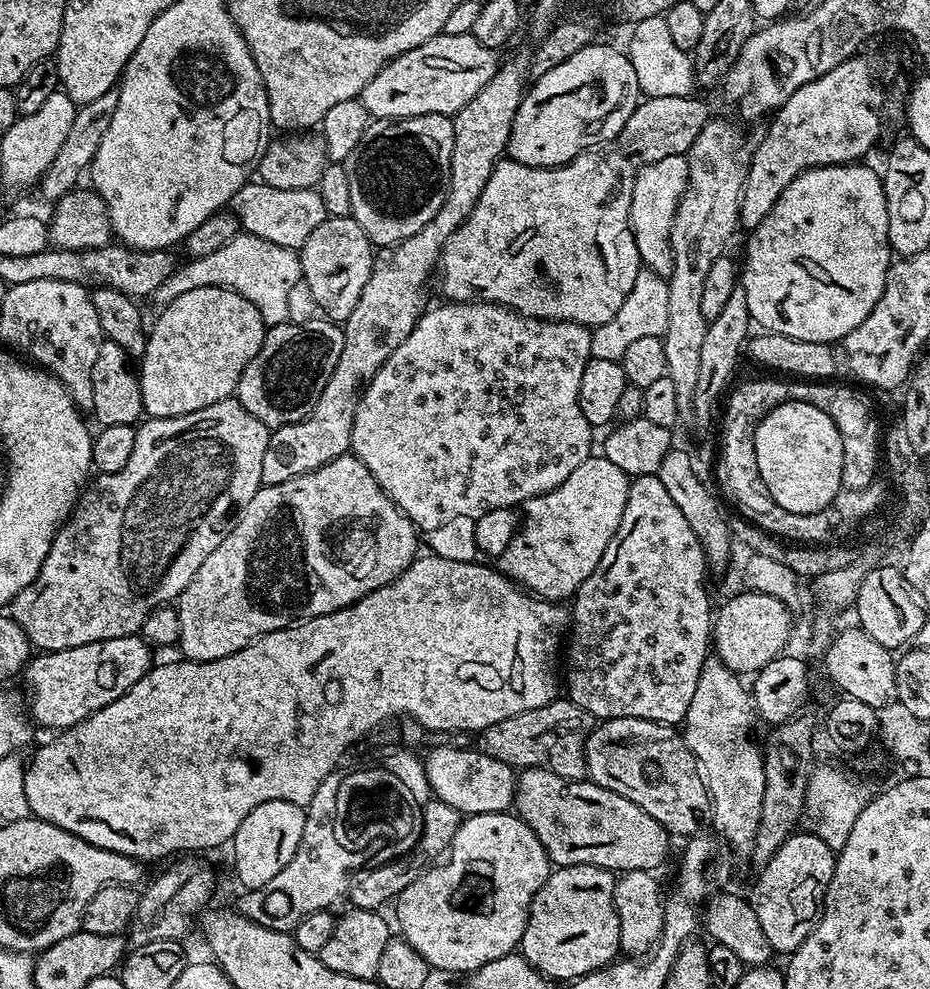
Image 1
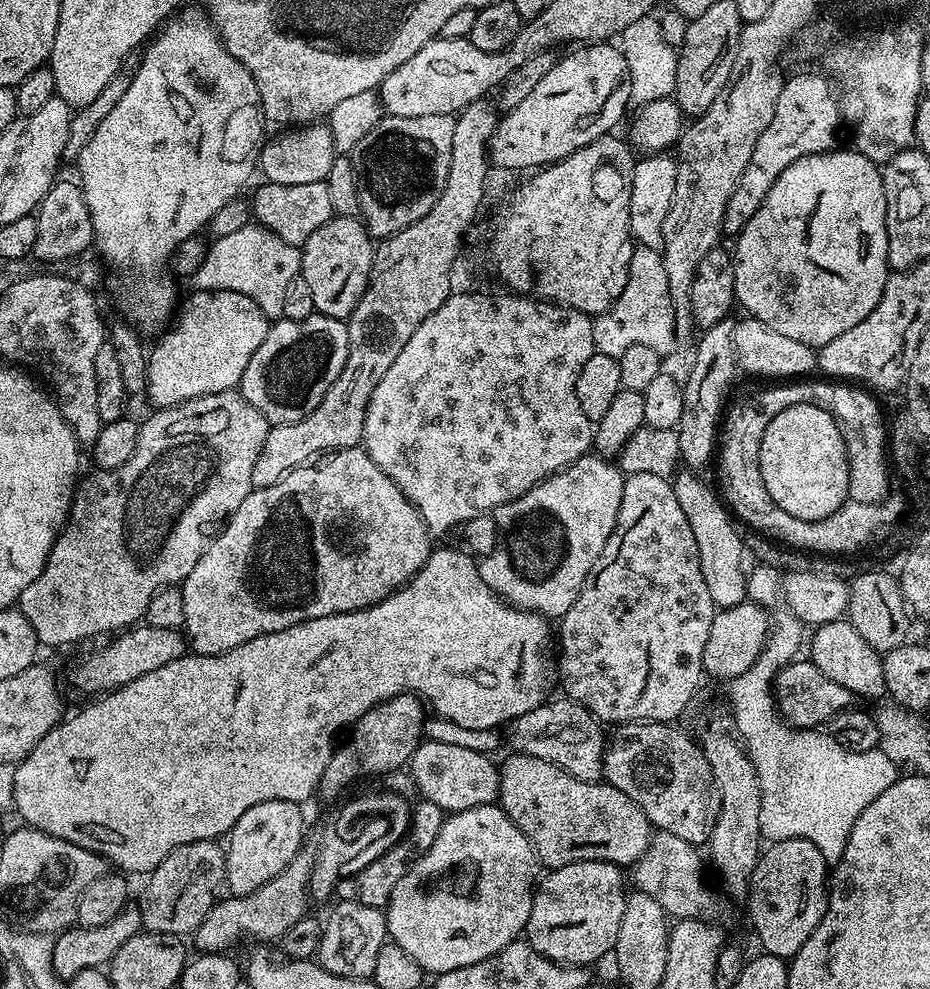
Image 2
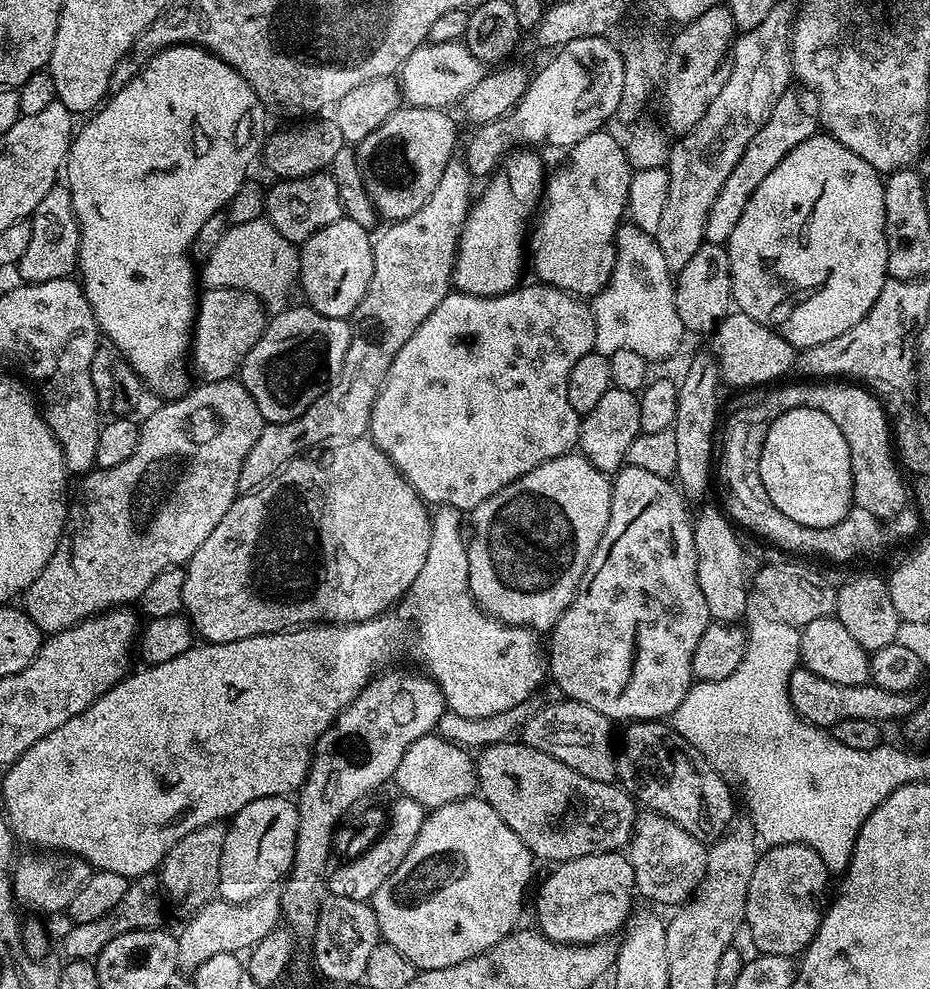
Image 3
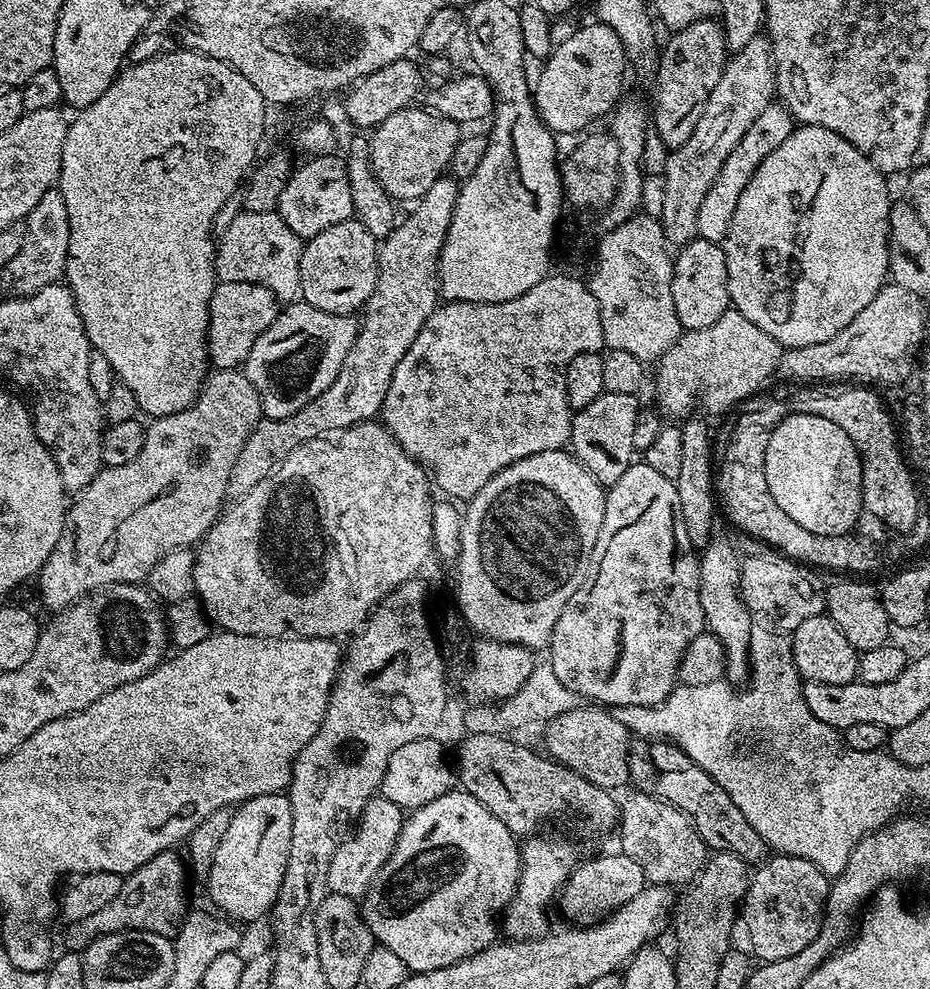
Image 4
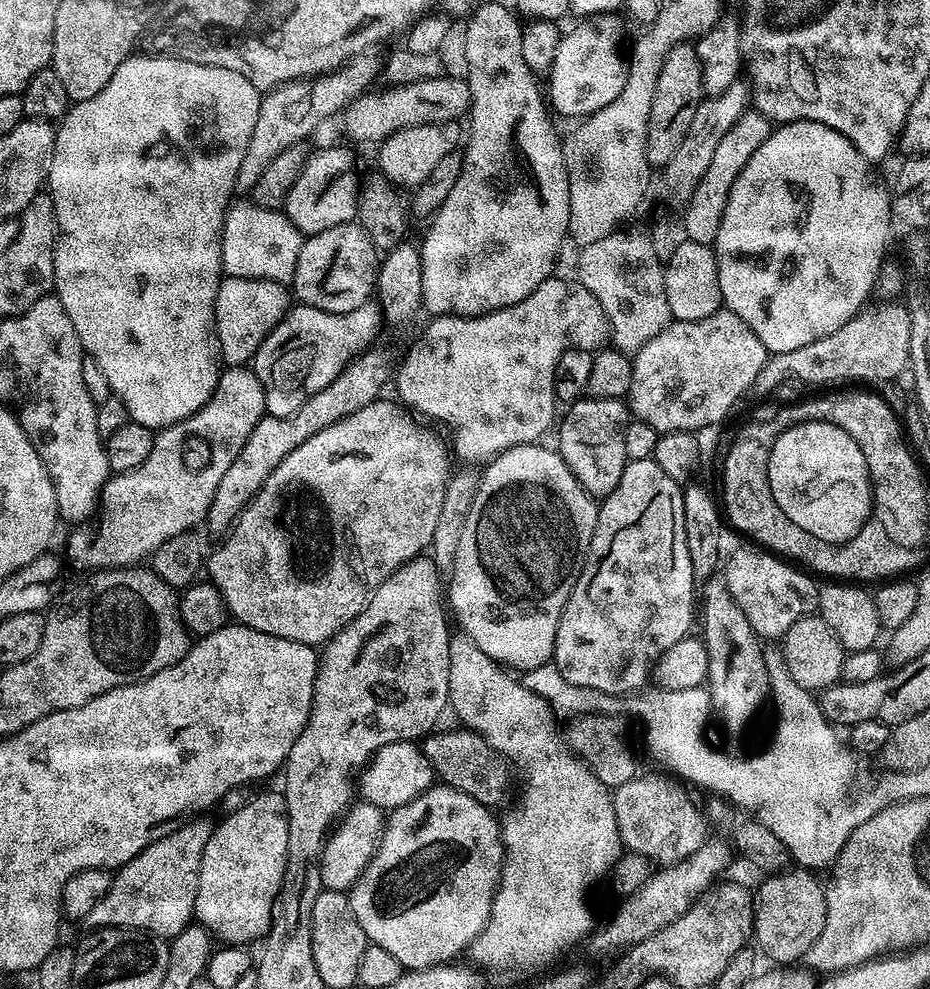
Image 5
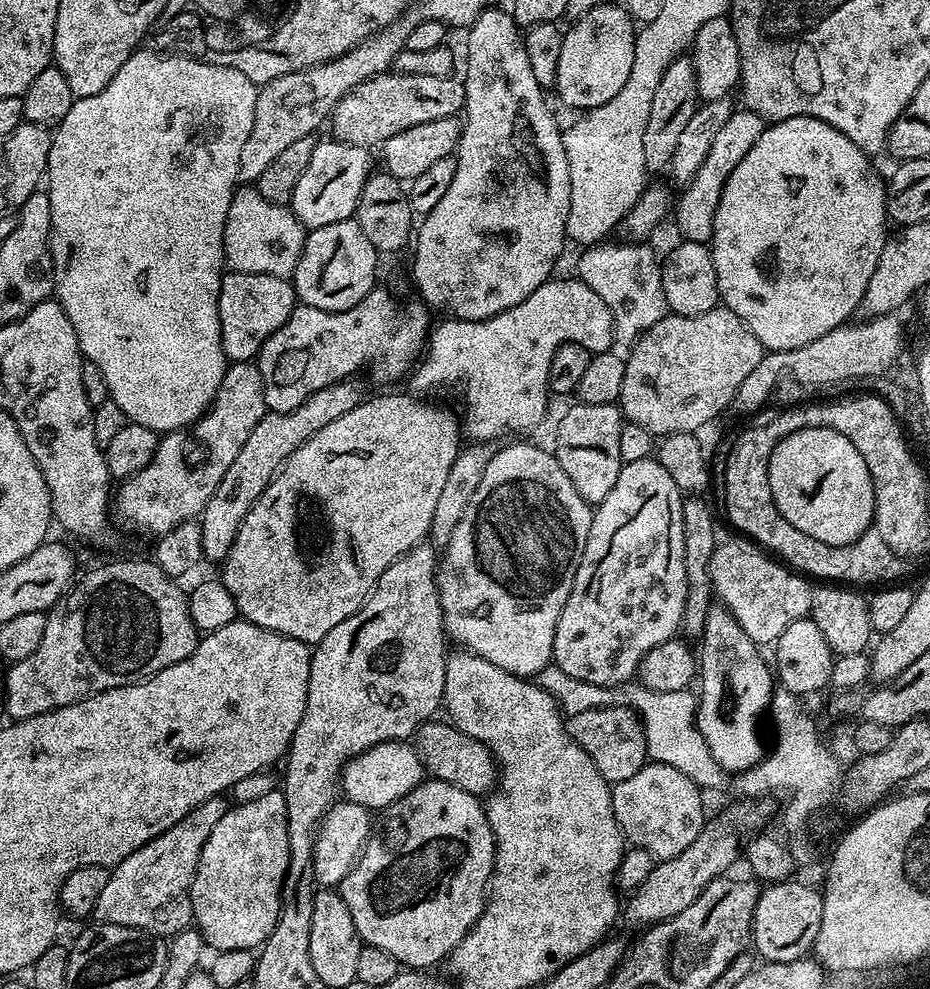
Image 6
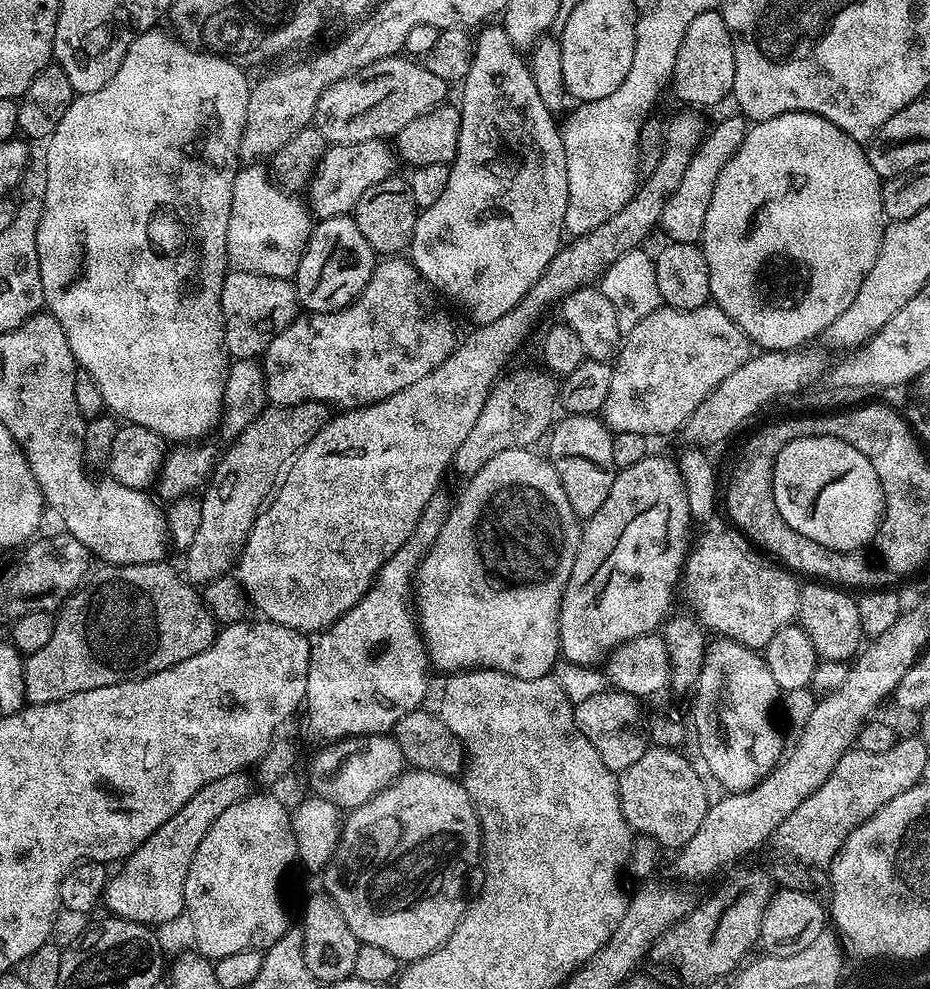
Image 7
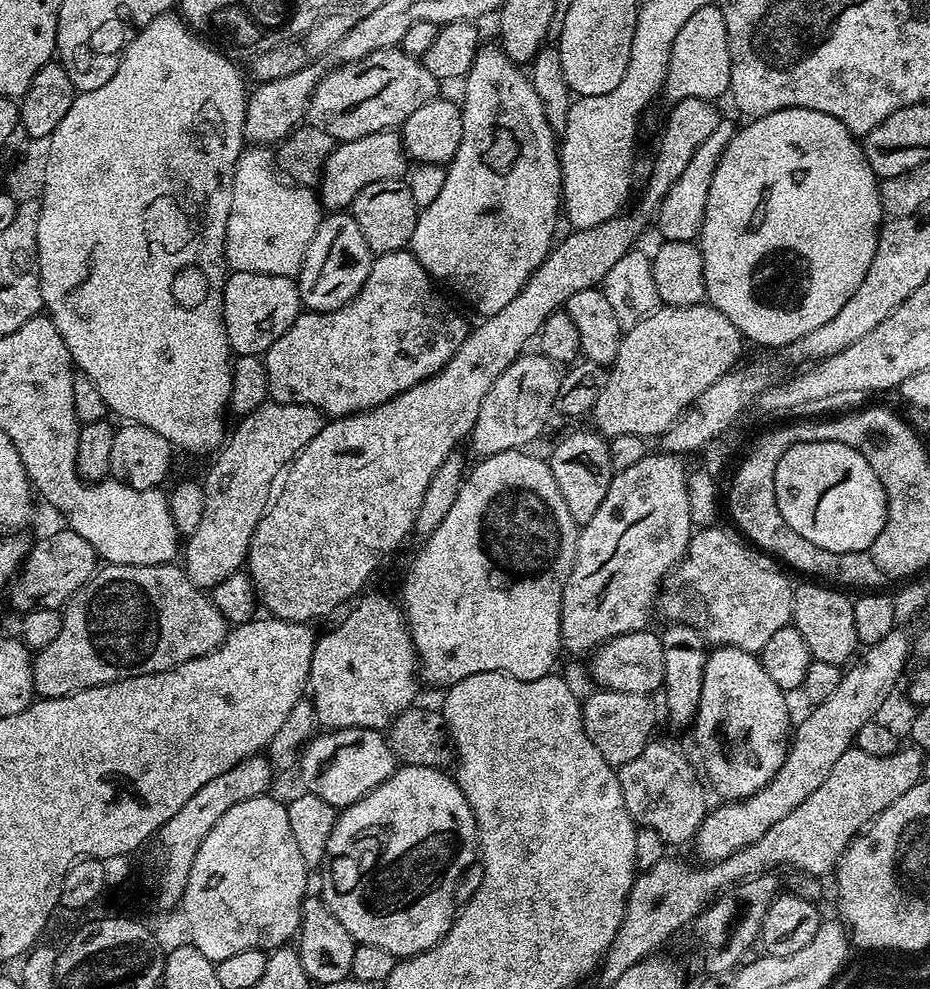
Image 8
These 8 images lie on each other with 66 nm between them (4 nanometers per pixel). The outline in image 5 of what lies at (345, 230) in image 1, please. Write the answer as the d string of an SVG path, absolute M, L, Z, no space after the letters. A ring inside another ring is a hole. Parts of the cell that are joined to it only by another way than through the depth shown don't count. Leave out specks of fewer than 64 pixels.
M356 222L339 224L305 239L290 288L301 305L323 312L346 314L373 299L377 271L378 249L370 242L364 229Z

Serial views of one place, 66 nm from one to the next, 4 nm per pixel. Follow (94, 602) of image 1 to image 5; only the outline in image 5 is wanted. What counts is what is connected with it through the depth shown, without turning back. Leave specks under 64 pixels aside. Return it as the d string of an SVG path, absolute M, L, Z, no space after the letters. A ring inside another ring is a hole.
M248 366L225 367L218 378L214 394L197 412L182 422L171 424L169 428L159 429L153 435L152 449L150 454L146 454L146 462L142 462L142 466L134 466L134 470L129 472L109 475L100 489L100 521L96 524L96 537L74 533L68 540L69 562L83 574L93 570L130 568L147 561L158 550L158 546L162 546L162 542L203 525L208 519L210 502L214 502L214 490L218 490L218 482L222 482L226 470L230 470L230 462L238 458L238 450L246 446L250 430L254 430L254 426L258 426L265 415L262 382L256 377L255 371Z

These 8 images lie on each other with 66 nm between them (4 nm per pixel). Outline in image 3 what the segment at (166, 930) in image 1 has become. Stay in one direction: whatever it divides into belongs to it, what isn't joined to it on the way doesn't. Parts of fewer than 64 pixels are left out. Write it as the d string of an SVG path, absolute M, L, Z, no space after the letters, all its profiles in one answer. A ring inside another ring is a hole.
M223 823L207 824L198 830L190 830L186 838L178 838L174 846L164 855L158 869L158 888L166 901L181 918L195 915L202 906L217 899L220 891L220 866L222 846L226 842L227 827Z

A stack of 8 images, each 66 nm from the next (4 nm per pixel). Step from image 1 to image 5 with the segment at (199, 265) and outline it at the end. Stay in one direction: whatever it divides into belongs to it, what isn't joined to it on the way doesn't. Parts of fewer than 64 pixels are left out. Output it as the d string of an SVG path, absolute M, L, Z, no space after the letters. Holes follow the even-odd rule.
M236 202L229 207L228 215L224 217L224 231L220 241L222 262L227 275L273 280L288 286L294 278L298 254L305 237L289 222L283 211L259 208L251 202Z

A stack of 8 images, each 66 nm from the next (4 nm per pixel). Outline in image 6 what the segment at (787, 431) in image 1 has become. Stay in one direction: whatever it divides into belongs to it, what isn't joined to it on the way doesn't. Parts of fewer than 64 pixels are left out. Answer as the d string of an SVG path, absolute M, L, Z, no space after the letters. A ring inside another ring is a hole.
M797 428L782 438L770 454L768 490L786 522L818 542L846 546L873 527L876 495L866 458L833 428Z

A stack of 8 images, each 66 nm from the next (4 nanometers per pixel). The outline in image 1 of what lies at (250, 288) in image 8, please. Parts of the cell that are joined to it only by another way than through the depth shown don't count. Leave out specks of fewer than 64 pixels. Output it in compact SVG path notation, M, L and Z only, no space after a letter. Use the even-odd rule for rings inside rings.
M202 286L198 290L186 290L174 302L163 305L159 309L160 317L151 321L146 335L148 341L144 347L144 355L138 360L138 375L142 390L142 406L151 419L178 418L182 414L194 414L194 410L203 410L206 406L214 406L214 402L229 399L235 393L238 382L242 378L242 370L258 354L264 341L266 325L262 314L229 288L211 288Z

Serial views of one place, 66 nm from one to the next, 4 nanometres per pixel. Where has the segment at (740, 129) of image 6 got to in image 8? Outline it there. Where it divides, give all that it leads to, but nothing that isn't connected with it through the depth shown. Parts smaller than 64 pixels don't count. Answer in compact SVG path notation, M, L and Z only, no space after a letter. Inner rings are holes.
M728 118L721 119L718 126L714 126L714 131L698 150L694 150L694 158L686 166L686 170L670 186L670 194L660 203L660 210L654 217L654 224L660 227L661 237L664 240L687 240L695 241L702 230L702 222L706 214L706 198L710 198L710 182L714 178L714 170L722 158L722 154L727 146L735 138L738 131L737 125L732 125Z

